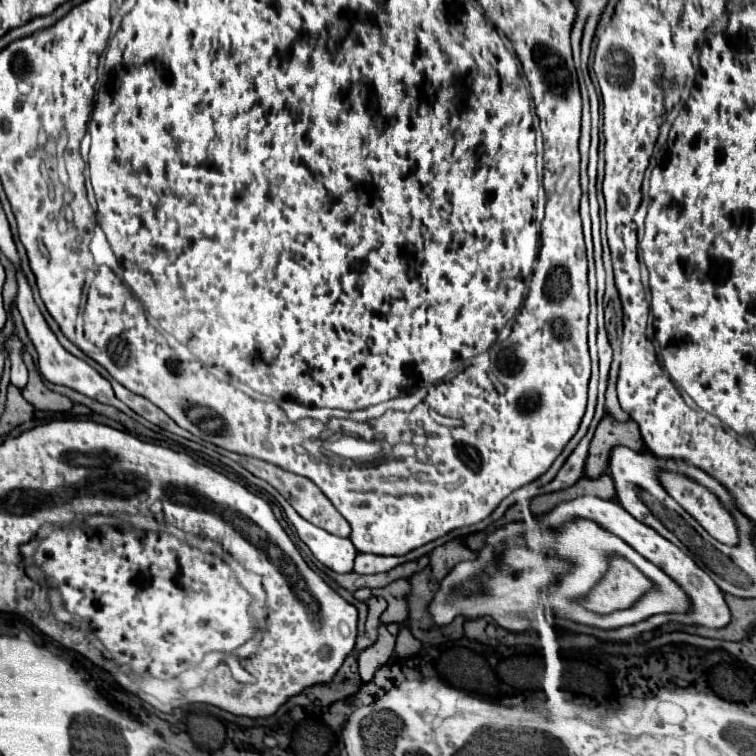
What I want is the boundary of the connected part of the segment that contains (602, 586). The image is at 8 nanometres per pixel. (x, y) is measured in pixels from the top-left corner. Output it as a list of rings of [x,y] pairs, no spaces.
[[[616,558],[612,560],[612,568],[604,580],[590,592],[584,606],[594,612],[608,614],[612,610],[632,606],[650,588],[652,582],[640,570],[624,558]]]

